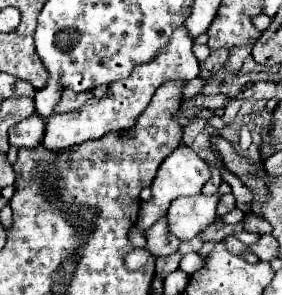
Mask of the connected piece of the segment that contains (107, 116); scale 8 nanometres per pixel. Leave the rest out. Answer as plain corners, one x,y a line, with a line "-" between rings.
184,26
174,30
170,44
162,54
158,54
148,66
136,66
136,70
126,78
124,82
114,82
108,86
106,96
90,98
78,112
68,114
52,114
46,124
46,134
42,146
48,146
50,150
62,150
86,140
98,140
104,134
130,130
136,122
136,118
144,112
144,108
150,104
154,92
158,86
170,80
192,80
200,72
200,64
192,54
192,38
188,38

